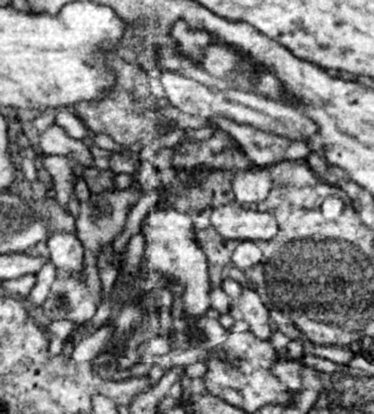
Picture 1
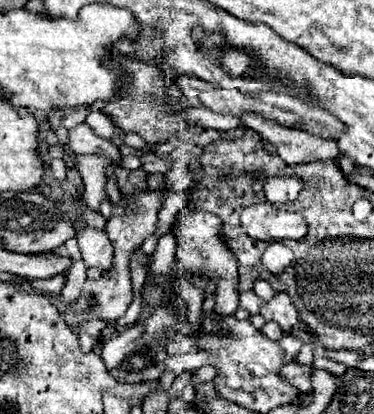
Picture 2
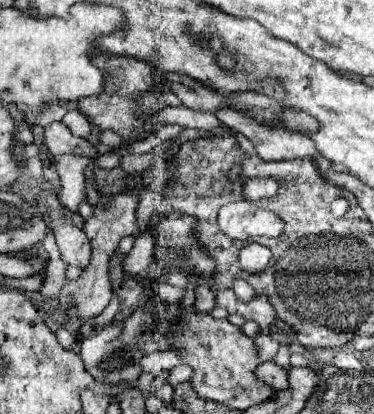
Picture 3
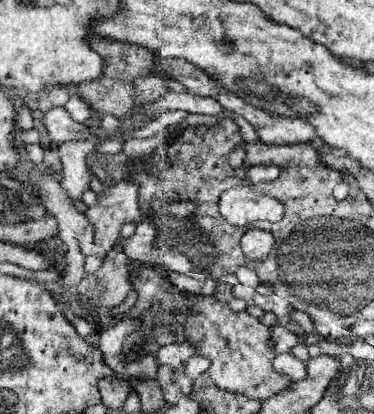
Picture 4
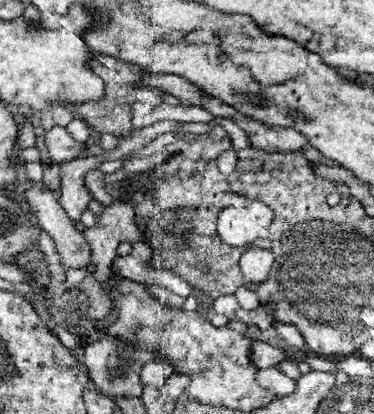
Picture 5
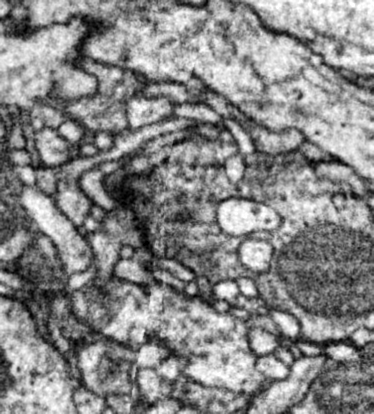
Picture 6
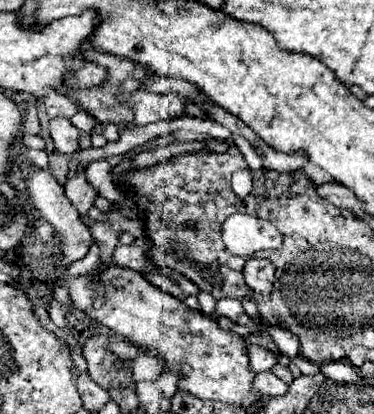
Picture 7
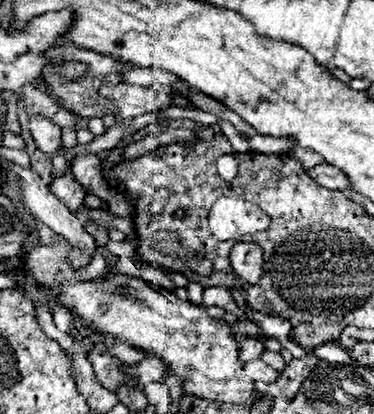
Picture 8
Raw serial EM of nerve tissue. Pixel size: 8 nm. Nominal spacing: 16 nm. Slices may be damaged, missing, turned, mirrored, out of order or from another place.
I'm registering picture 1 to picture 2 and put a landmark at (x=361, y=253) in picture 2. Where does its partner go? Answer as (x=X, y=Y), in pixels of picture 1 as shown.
(x=330, y=252)

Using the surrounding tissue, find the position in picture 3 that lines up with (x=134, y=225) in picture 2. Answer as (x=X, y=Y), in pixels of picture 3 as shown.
(x=112, y=224)

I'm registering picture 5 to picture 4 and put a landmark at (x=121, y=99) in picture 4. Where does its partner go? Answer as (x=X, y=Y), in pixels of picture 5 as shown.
(x=121, y=121)

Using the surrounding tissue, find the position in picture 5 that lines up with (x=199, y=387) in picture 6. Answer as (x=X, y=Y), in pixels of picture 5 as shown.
(x=198, y=405)

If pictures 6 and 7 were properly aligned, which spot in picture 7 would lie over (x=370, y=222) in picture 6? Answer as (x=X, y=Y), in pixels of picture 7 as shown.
(x=369, y=242)

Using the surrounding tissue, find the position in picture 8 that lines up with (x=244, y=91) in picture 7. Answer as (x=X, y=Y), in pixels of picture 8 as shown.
(x=228, y=76)

